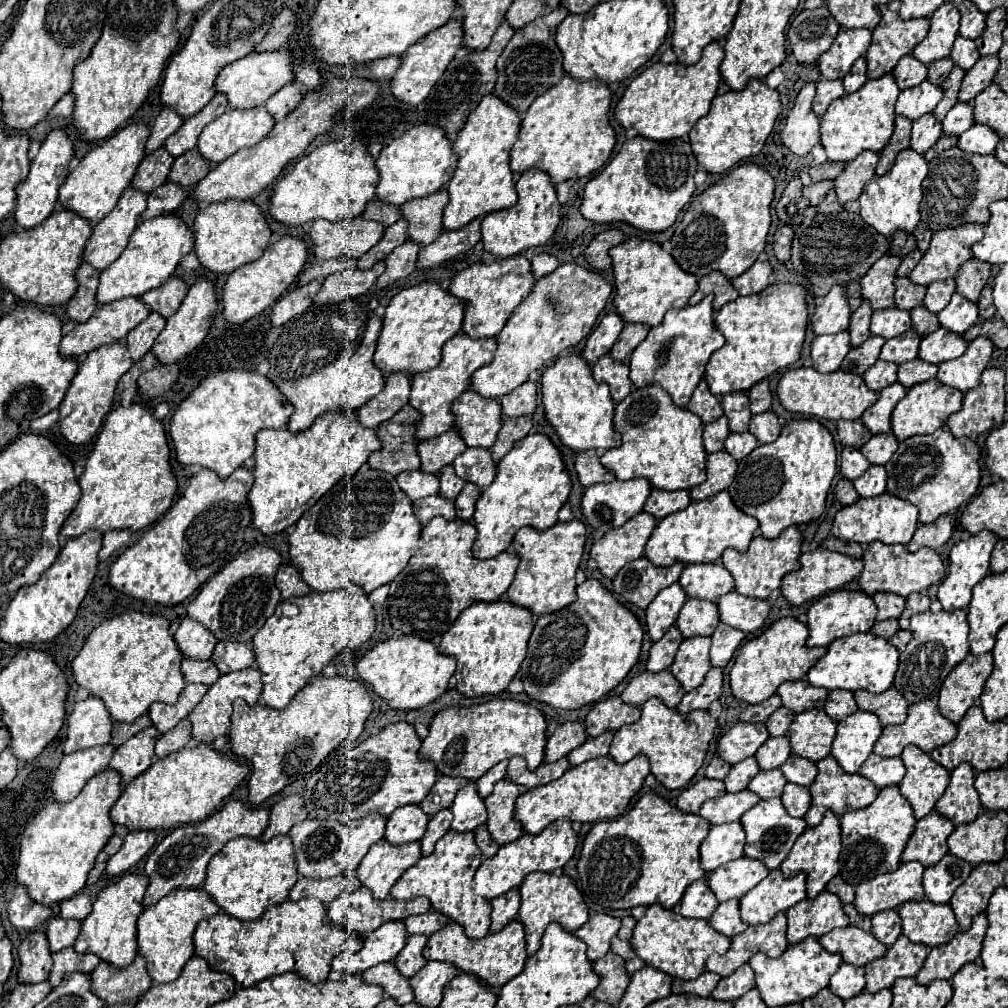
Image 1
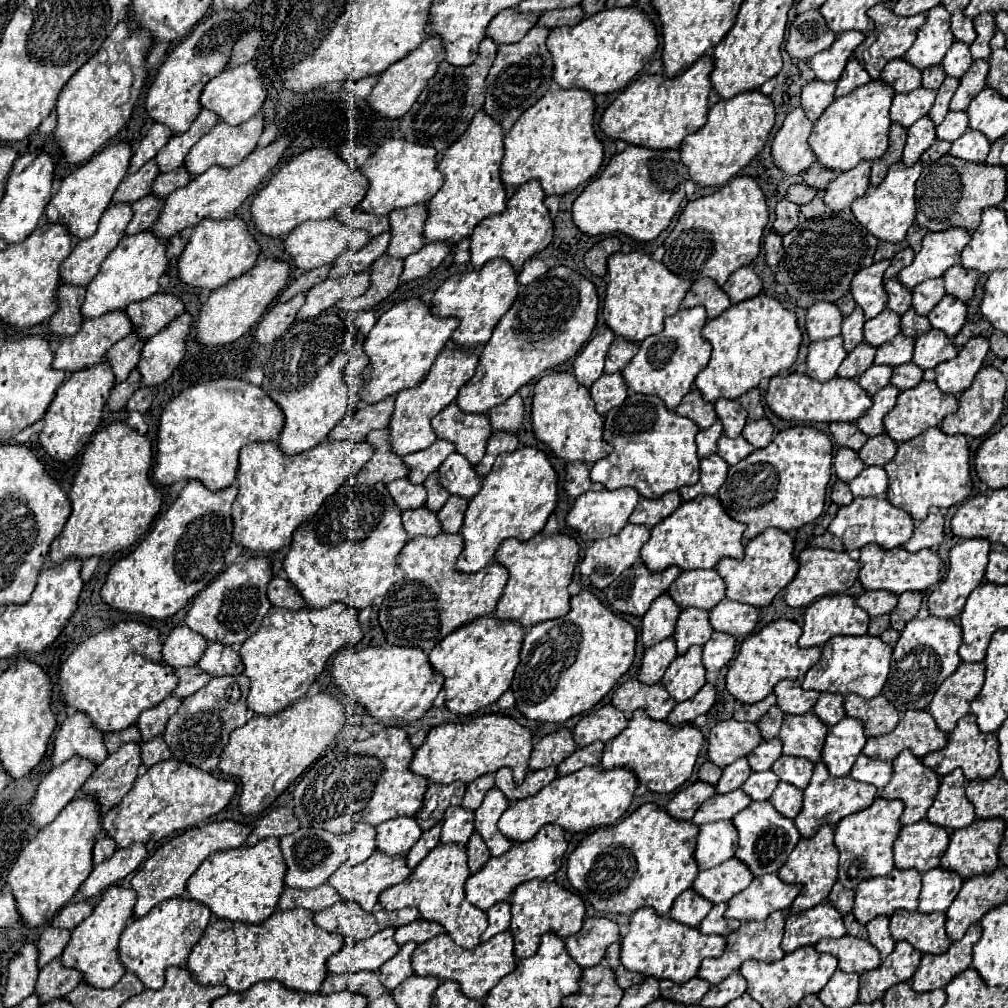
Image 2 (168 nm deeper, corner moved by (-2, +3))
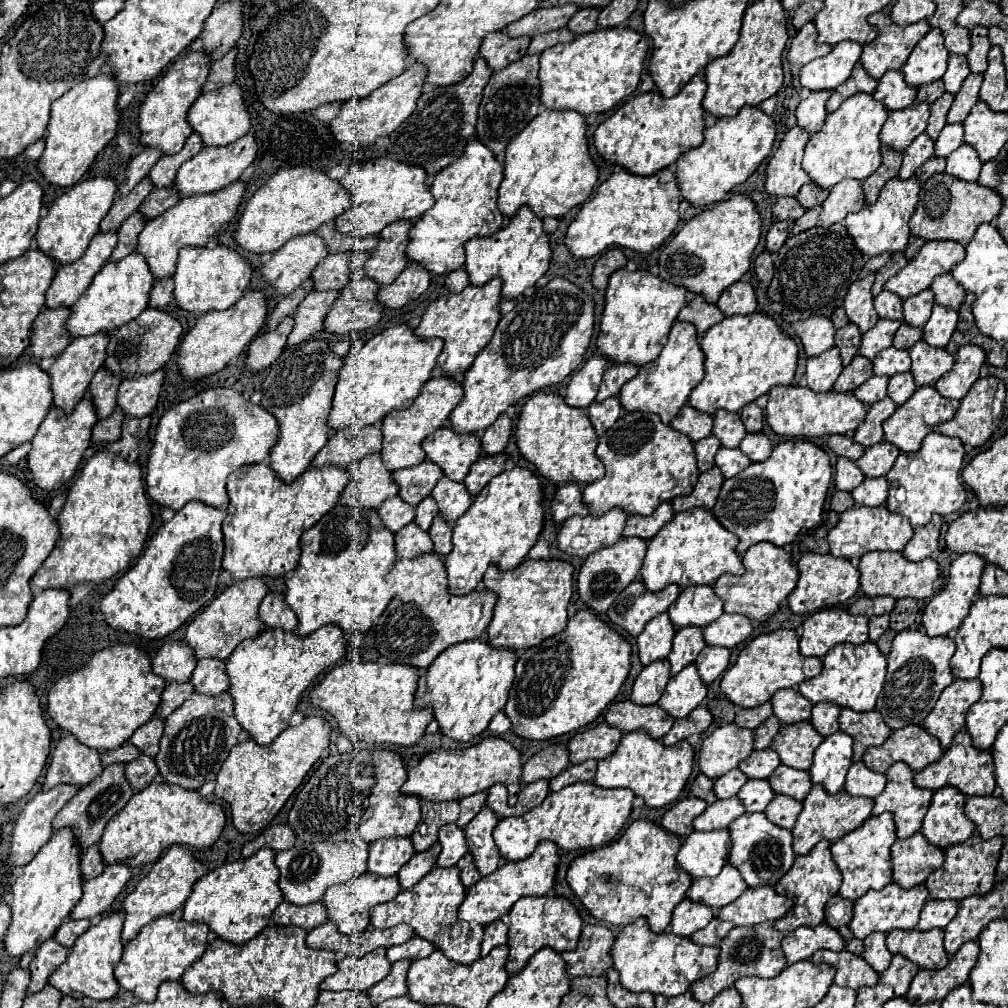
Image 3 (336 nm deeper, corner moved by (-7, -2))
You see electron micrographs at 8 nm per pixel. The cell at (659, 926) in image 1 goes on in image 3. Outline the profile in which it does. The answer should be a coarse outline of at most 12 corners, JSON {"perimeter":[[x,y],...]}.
{"perimeter":[[645,918],[613,944],[631,992],[685,994],[717,968],[717,946]]}

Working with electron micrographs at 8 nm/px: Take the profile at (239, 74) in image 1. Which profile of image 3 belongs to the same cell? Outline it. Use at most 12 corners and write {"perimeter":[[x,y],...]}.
{"perimeter":[[235,82],[201,94],[187,120],[205,146],[227,146],[251,130]]}

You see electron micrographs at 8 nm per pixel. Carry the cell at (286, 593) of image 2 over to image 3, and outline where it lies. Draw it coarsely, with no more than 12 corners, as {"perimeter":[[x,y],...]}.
{"perimeter":[[269,592],[259,618],[269,628],[295,630],[297,614],[285,596]]}

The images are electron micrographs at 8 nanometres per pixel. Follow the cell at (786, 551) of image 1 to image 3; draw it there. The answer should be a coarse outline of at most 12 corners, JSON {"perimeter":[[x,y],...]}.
{"perimeter":[[775,544],[743,554],[745,574],[723,574],[725,612],[765,622],[795,588],[791,554]]}

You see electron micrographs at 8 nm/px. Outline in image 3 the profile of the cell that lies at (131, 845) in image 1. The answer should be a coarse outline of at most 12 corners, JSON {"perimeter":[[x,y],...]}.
{"perimeter":[[109,864],[83,884],[71,918],[103,914],[131,880],[131,866]]}

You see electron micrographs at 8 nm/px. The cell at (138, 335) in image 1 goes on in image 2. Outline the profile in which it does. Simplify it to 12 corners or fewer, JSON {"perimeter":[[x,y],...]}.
{"perimeter":[[132,333],[108,349],[116,385],[140,361],[144,343]]}

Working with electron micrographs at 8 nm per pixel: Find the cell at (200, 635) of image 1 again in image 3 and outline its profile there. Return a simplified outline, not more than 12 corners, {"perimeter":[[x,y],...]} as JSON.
{"perimeter":[[165,642],[153,672],[167,682],[187,682],[197,658],[185,642]]}

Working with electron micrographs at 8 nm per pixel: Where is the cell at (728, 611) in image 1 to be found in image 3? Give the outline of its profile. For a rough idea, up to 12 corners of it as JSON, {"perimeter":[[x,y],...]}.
{"perimeter":[[723,614],[705,626],[709,646],[733,648],[753,632],[747,616]]}

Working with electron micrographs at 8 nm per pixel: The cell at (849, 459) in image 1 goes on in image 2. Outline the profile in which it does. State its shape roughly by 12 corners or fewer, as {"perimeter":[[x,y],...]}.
{"perimeter":[[840,447],[834,469],[840,481],[850,483],[864,463],[856,451]]}

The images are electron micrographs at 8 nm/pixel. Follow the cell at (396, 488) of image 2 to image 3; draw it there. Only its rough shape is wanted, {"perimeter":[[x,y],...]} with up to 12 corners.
{"perimeter":[[391,496],[379,508],[383,524],[397,532],[415,520],[415,506]]}

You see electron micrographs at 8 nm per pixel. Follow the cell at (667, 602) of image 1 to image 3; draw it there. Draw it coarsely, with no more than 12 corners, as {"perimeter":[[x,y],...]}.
{"perimeter":[[667,612],[637,638],[641,664],[667,658],[675,632]]}

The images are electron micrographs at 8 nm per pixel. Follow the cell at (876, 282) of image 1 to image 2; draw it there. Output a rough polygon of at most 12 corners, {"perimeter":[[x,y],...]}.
{"perimeter":[[890,261],[858,271],[850,293],[864,317],[886,307],[882,275]]}

